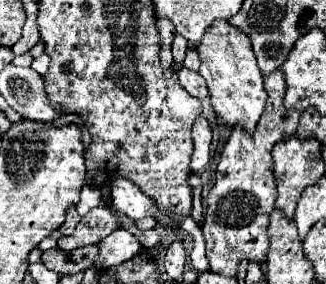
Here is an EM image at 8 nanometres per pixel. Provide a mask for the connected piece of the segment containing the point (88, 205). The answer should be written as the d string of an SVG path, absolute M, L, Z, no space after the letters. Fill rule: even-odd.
M85 185L83 191L81 191L81 199L79 199L79 203L77 203L79 215L85 215L89 209L97 207L101 201L103 201L103 197L101 197L99 189L97 189L97 187L91 187L91 185Z

